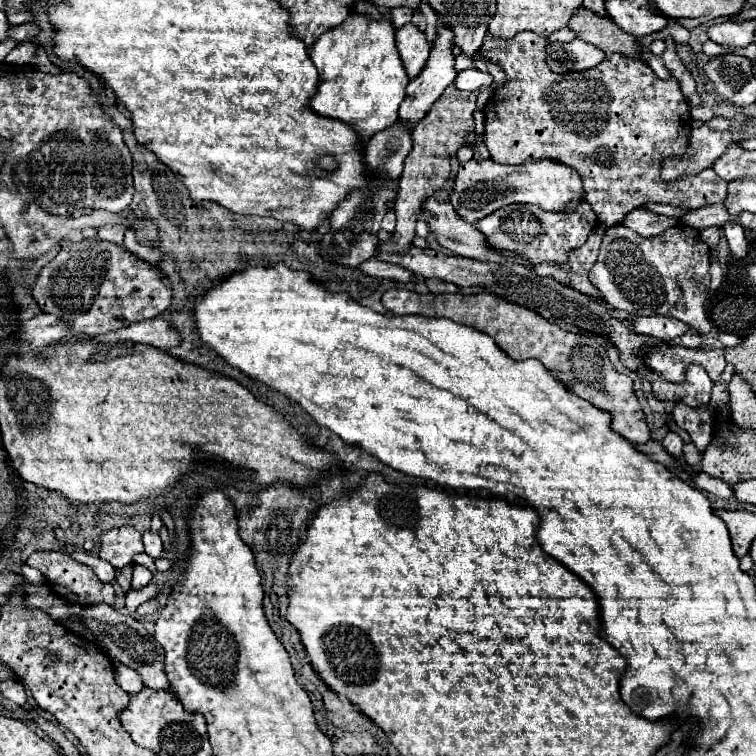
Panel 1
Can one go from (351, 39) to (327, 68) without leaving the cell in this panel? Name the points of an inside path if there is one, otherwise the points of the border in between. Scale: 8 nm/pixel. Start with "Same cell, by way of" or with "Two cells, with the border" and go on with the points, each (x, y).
Same cell, by way of (331, 59)

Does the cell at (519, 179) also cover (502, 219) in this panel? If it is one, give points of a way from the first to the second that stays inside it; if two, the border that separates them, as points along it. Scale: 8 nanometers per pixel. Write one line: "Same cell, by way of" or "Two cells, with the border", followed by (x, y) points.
Two cells, with the border (476, 226), (480, 219), (508, 205), (528, 204), (540, 207), (544, 211), (561, 211), (573, 210), (584, 200)

